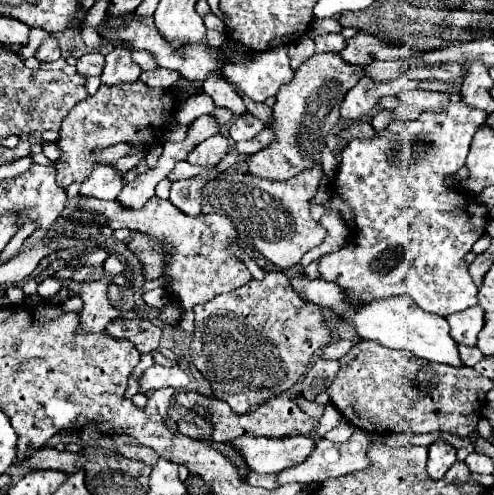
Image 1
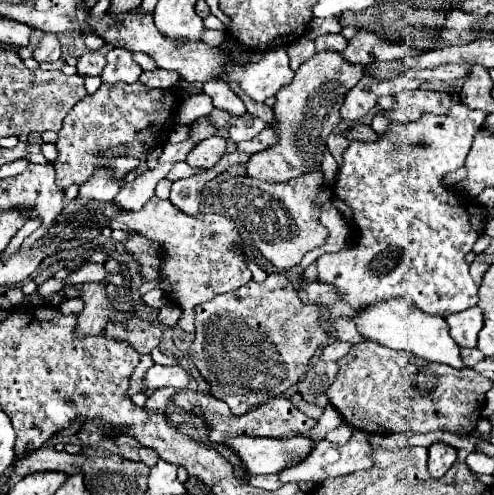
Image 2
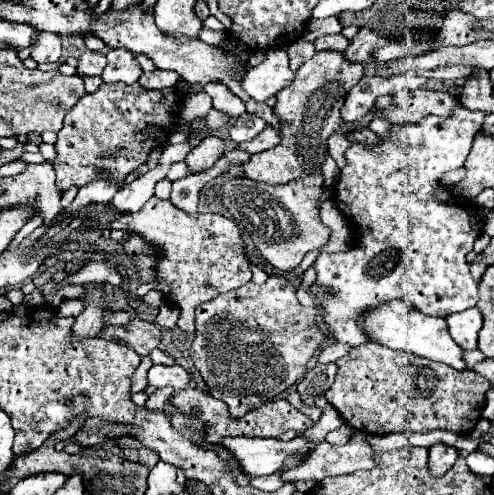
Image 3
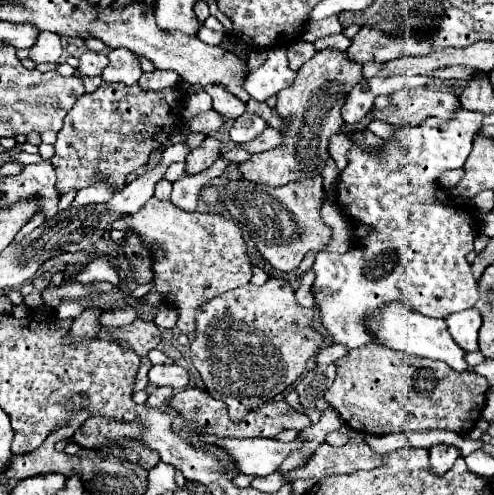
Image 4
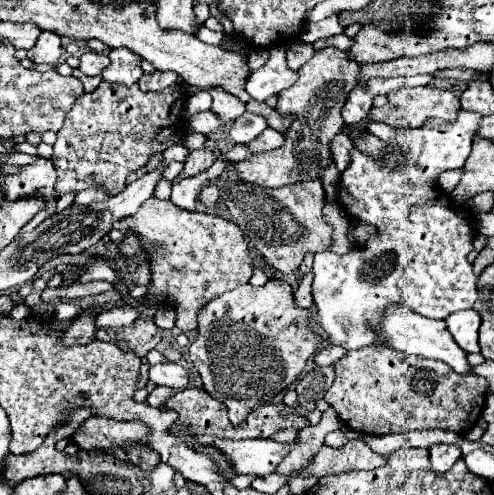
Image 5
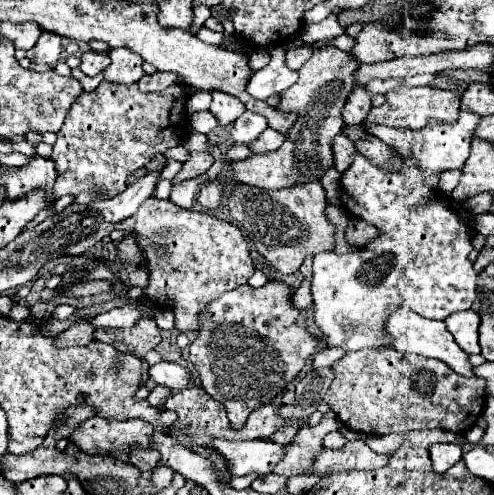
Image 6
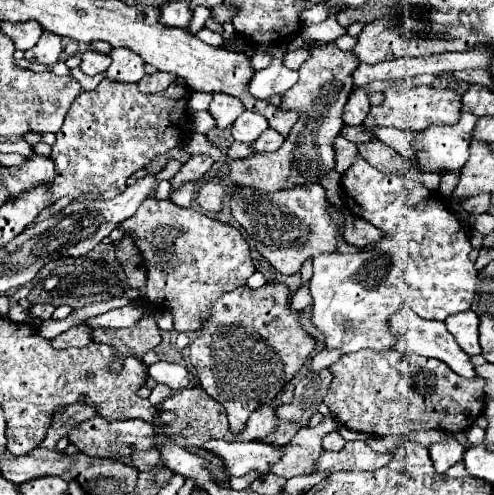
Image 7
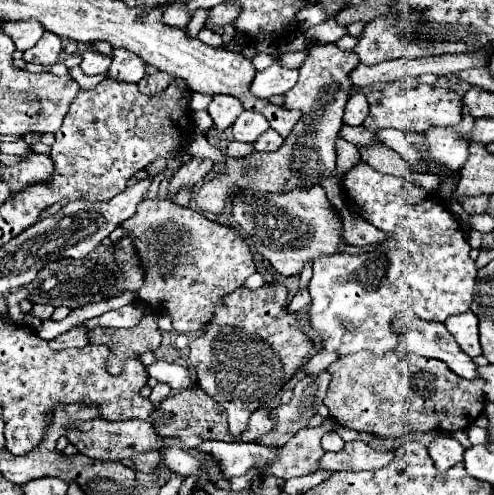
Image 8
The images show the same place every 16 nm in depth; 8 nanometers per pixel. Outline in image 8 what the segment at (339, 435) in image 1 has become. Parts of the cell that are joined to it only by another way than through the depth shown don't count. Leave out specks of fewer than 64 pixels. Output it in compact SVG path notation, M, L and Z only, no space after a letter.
M328 432L328 434L324 436L322 448L324 448L326 452L338 452L342 446L344 446L344 440L342 440L336 432Z

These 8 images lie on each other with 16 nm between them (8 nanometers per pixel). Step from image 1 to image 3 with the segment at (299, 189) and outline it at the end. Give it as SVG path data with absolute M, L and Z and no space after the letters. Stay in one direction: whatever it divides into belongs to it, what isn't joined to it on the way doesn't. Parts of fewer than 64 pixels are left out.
M322 174L306 176L304 180L294 180L292 184L268 186L248 178L226 178L220 186L220 198L232 220L248 232L260 254L278 270L294 270L306 252L320 250L328 238L330 228L320 220L320 194L322 194Z

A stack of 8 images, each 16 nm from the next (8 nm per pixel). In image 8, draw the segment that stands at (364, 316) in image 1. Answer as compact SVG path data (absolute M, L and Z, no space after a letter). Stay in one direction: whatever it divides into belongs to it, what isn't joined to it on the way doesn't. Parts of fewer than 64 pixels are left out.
M396 316L394 330L402 338L398 350L442 360L452 372L456 372L456 376L462 376L466 380L478 378L476 364L472 358L460 352L458 344L452 340L452 334L446 332L444 324L432 324L420 318L404 322L402 316Z

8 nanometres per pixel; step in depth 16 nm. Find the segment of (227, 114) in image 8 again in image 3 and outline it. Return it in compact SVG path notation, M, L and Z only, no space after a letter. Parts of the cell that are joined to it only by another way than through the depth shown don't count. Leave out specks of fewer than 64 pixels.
M206 84L204 92L208 92L212 96L212 104L218 112L226 114L228 118L238 118L246 112L244 102L234 96L232 92L228 92L228 88L224 88L224 84Z

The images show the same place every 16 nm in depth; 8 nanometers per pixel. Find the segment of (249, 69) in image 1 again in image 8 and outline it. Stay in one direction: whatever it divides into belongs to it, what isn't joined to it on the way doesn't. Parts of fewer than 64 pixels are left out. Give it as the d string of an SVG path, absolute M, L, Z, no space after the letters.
M274 54L274 64L268 70L262 70L254 76L252 80L252 92L258 98L270 98L274 94L284 94L288 92L296 82L298 82L298 70L290 70L278 64L278 58L282 54Z

